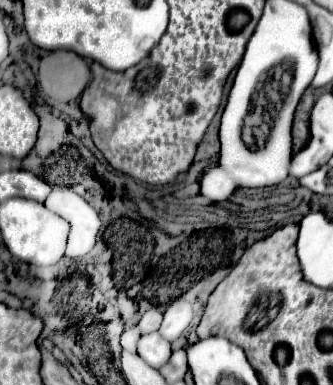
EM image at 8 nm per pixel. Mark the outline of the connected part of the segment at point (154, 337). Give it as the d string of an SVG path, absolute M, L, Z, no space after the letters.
M150 332L144 334L138 340L138 354L144 362L148 362L152 368L160 368L164 366L164 362L168 362L170 358L170 342L164 340L158 332Z

